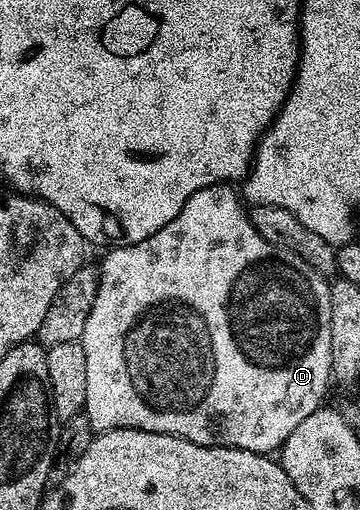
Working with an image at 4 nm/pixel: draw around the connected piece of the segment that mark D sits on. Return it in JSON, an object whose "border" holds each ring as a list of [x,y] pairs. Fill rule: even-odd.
{"border":[[[230,184],[210,185],[197,191],[181,207],[181,211],[161,231],[141,239],[141,243],[120,245],[97,265],[99,286],[97,299],[93,299],[93,311],[85,319],[85,331],[81,344],[85,351],[85,403],[84,410],[92,430],[140,429],[150,433],[164,433],[192,441],[198,445],[224,445],[227,449],[248,449],[268,455],[282,450],[285,439],[293,435],[301,419],[309,419],[313,411],[323,404],[327,384],[332,384],[331,344],[329,343],[329,311],[331,310],[331,286],[305,259],[288,249],[269,243],[253,227],[250,212]]]}

